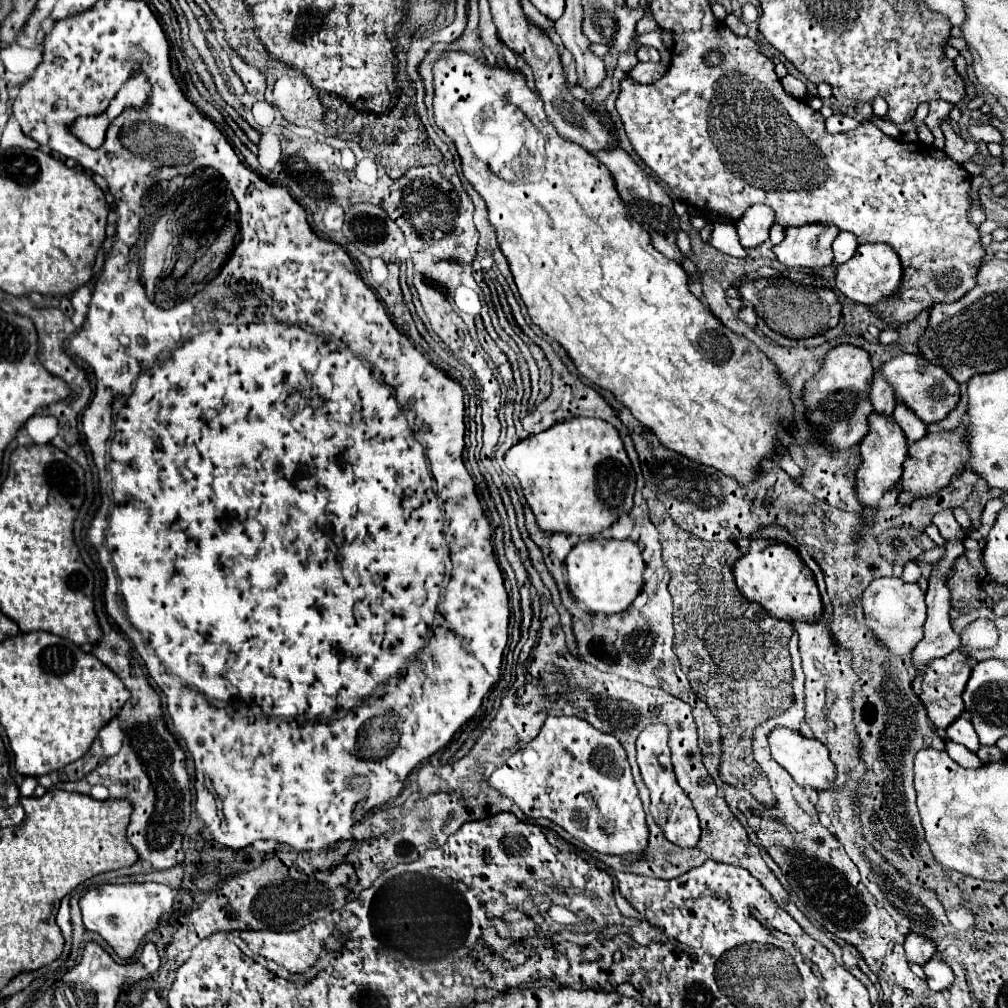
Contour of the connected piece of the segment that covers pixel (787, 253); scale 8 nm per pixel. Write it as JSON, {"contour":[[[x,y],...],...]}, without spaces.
{"contour":[[[832,224],[790,226],[786,230],[786,238],[778,246],[774,246],[776,258],[784,266],[796,266],[816,272],[834,262],[832,242],[838,232],[840,230]]]}

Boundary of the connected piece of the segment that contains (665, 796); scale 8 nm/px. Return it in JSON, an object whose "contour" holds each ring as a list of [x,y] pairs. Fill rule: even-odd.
{"contour":[[[654,722],[648,724],[642,732],[640,738],[636,738],[636,748],[638,748],[638,766],[642,772],[642,778],[650,790],[650,812],[658,826],[664,830],[666,838],[678,846],[696,846],[700,838],[700,826],[698,826],[698,814],[690,802],[690,798],[684,794],[684,790],[676,782],[674,766],[670,760],[670,748],[668,748],[668,726]]]}

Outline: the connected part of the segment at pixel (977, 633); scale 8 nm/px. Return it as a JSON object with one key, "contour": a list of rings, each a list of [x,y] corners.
{"contour":[[[976,620],[972,622],[962,634],[962,646],[960,646],[960,652],[966,654],[968,658],[972,650],[978,650],[978,648],[988,648],[988,646],[994,646],[996,644],[996,638],[998,638],[998,630],[996,626],[990,622],[990,620]]]}

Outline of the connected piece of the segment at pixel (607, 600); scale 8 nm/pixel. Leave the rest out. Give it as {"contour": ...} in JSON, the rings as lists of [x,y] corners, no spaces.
{"contour":[[[590,538],[580,540],[566,556],[566,578],[572,596],[592,614],[618,614],[626,610],[640,594],[644,584],[642,550],[632,540]]]}

